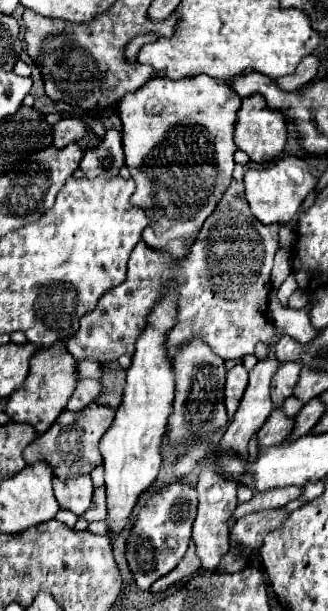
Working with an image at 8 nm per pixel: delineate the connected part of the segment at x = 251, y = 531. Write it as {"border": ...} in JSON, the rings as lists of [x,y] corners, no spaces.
{"border":[[[268,509],[268,511],[250,513],[234,523],[234,527],[230,531],[230,539],[232,539],[232,543],[240,545],[244,555],[250,555],[254,549],[260,549],[264,535],[272,527],[276,527],[284,521],[284,515],[288,515],[288,511],[282,511],[282,509]]]}

